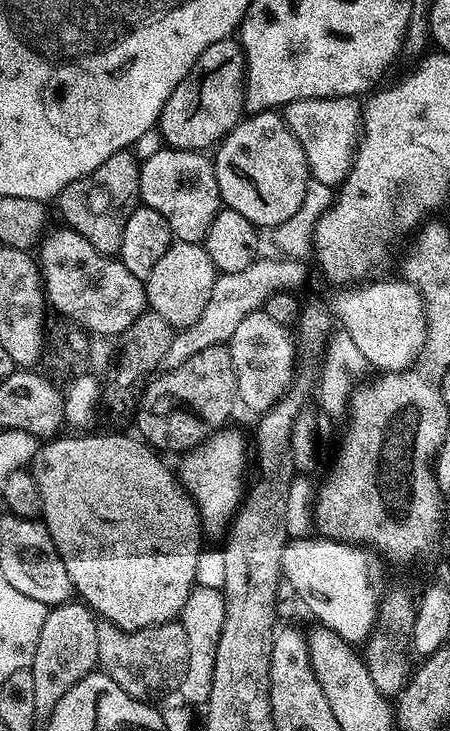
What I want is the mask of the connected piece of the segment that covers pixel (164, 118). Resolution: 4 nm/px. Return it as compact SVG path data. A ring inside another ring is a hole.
M239 39L219 40L214 42L214 46L206 46L206 50L202 50L202 58L198 58L190 74L186 74L186 78L174 86L174 94L170 94L166 106L160 112L158 131L163 143L170 148L191 152L219 145L245 115L245 83L244 50L240 47Z

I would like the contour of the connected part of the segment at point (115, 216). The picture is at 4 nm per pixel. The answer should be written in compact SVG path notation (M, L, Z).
M125 150L110 154L98 170L70 182L56 197L55 207L60 207L60 216L67 227L72 228L94 250L98 250L104 256L116 256L122 246L122 230L126 230L126 222L130 214L141 203L140 198L140 165L135 151Z

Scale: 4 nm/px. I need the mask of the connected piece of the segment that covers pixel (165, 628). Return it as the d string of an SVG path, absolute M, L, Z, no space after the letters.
M100 620L97 626L99 667L126 694L145 702L175 692L186 676L190 662L189 643L180 622L159 624L142 632L123 632L108 620Z

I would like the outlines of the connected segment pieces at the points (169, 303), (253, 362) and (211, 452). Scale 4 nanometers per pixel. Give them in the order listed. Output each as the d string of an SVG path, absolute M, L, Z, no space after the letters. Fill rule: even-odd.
M176 240L158 258L154 270L150 270L148 279L144 281L144 292L148 296L148 308L162 314L173 329L194 326L198 322L202 310L206 310L206 302L210 302L210 290L214 290L214 282L218 273L214 262L210 262L210 254L203 243L191 244Z
M264 311L246 314L242 318L238 330L234 330L232 339L226 347L230 350L230 358L234 358L234 374L238 378L238 400L255 414L270 410L284 397L292 384L292 375L296 373L298 359L297 345L292 345L292 336L287 327Z
M224 435L209 436L202 445L203 451L196 454L201 456L191 457L193 460L190 491L205 529L227 529L232 517L236 515L237 508L240 507L242 493L246 488L246 480L243 480L244 440L240 436Z

